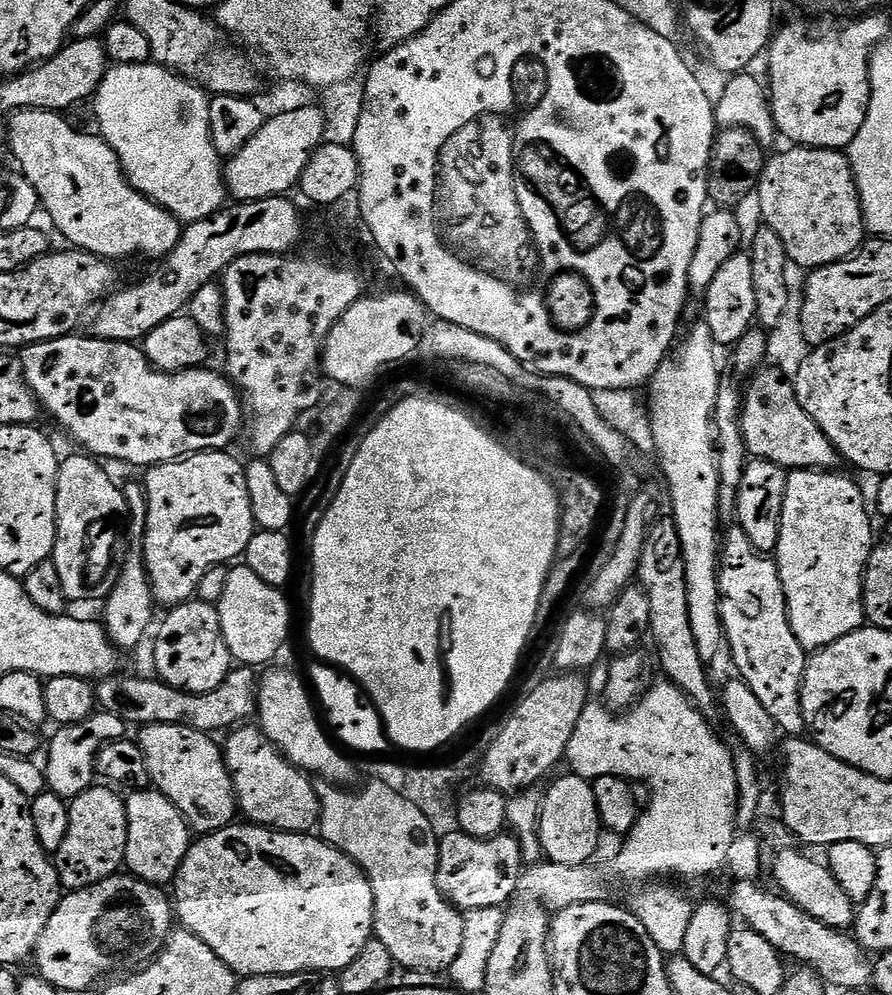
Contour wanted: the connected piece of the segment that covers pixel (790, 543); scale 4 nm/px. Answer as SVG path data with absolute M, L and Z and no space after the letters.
M788 472L784 487L780 533L774 559L786 594L786 606L794 638L805 650L825 648L838 638L856 632L865 623L864 567L874 547L872 520L864 509L864 496L848 476L835 472Z

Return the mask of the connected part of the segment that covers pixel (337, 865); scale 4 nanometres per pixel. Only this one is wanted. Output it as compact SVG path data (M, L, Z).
M233 822L227 828L201 835L193 839L187 854L182 858L182 866L176 872L174 881L174 916L180 920L187 931L192 932L237 977L247 978L249 976L293 976L299 972L310 972L313 974L339 974L366 946L366 942L373 939L374 929L374 894L370 890L370 882L366 874L355 862L344 852L340 852L334 846L327 844L323 838L316 834L305 834L303 832L277 832L275 828L262 828L251 822Z

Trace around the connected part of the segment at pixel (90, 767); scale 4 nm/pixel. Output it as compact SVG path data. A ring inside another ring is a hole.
M97 710L87 716L82 722L65 724L55 729L52 741L47 741L48 761L43 761L42 767L47 784L47 791L58 794L63 800L71 801L78 794L93 787L97 783L96 755L104 745L123 740L126 736L126 725L122 718L114 714Z

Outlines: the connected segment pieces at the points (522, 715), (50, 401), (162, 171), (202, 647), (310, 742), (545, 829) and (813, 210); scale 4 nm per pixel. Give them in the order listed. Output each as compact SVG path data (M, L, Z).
M556 674L542 682L532 693L519 697L508 721L495 733L493 744L478 764L487 787L495 792L515 794L535 789L539 780L568 755L570 734L582 718L582 710L590 702L585 677L580 674Z
M69 334L59 336L56 340L47 340L41 344L27 345L19 353L18 363L21 371L24 372L24 381L31 388L37 400L40 402L41 409L48 412L81 444L85 453L99 458L101 461L121 460L124 464L133 464L139 470L147 470L156 464L168 464L172 460L178 460L186 456L191 456L194 452L207 452L209 450L224 450L229 447L228 443L237 439L242 427L242 400L238 395L233 383L227 375L216 372L203 372L203 367L197 366L183 372L162 372L158 368L152 367L147 356L144 355L143 347L126 340L99 340L98 337L85 334Z
M155 62L136 65L111 65L108 71L104 73L102 82L96 88L96 95L92 98L94 114L97 122L100 123L99 135L104 137L106 143L114 150L116 157L119 158L120 168L124 171L125 178L132 184L134 190L138 190L143 196L153 200L158 206L162 206L184 226L190 226L194 222L210 218L215 212L225 207L226 204L222 158L214 150L214 142L209 134L209 102L209 95L201 85Z
M198 598L175 605L172 612L155 629L156 649L152 660L156 663L155 675L164 683L183 692L209 692L217 688L234 667L226 638L222 638L220 609Z
M268 672L259 677L256 716L258 727L267 740L275 744L276 749L297 768L316 778L334 778L341 775L342 769L339 761L333 756L334 750L328 748L327 736L320 729L313 697L308 697L303 682L294 673Z
M560 776L543 793L540 802L539 836L543 855L553 864L584 866L600 848L602 823L591 783L580 776Z
M835 148L789 149L771 157L758 177L754 200L760 203L763 223L782 238L795 267L811 270L845 260L866 239L864 211L847 155Z

